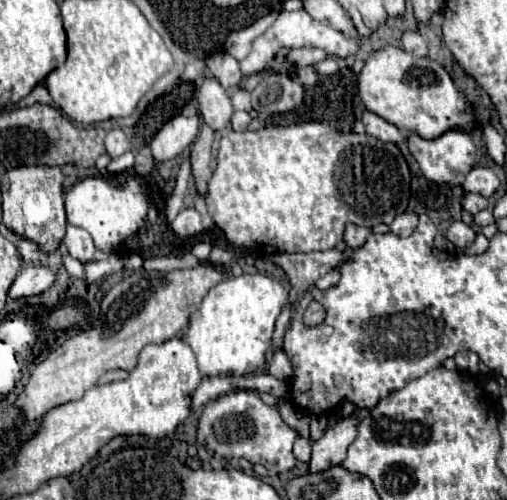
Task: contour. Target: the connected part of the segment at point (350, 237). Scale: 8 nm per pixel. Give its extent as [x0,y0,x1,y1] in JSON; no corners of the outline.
[343,224,369,250]

